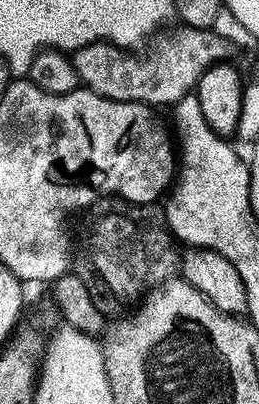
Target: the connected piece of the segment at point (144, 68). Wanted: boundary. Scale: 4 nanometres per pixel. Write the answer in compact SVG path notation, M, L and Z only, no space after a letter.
M177 25L173 35L165 35L161 43L153 47L146 55L136 55L138 52L133 49L116 47L114 43L92 43L83 45L78 51L72 52L71 60L74 65L78 80L90 91L99 93L108 99L117 101L131 101L132 103L145 103L154 109L168 108L170 105L179 102L184 95L190 94L196 88L199 77L213 63L221 63L230 58L229 54L235 51L234 43L224 39L219 33L210 29L204 31L198 27L186 27Z

